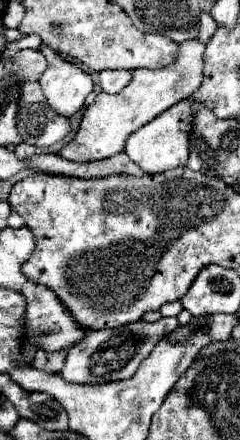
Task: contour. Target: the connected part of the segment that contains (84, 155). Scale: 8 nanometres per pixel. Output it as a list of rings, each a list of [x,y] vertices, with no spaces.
[[[189,39],[179,43],[177,57],[171,65],[163,69],[133,69],[131,81],[115,95],[109,93],[97,93],[93,105],[89,105],[83,113],[79,131],[75,133],[73,141],[67,143],[59,155],[77,161],[77,163],[87,163],[87,161],[99,161],[107,159],[111,155],[117,155],[123,151],[127,137],[155,119],[159,113],[169,109],[181,99],[189,99],[191,93],[199,87],[203,81],[203,61],[201,55],[205,51],[205,45],[199,39]]]

